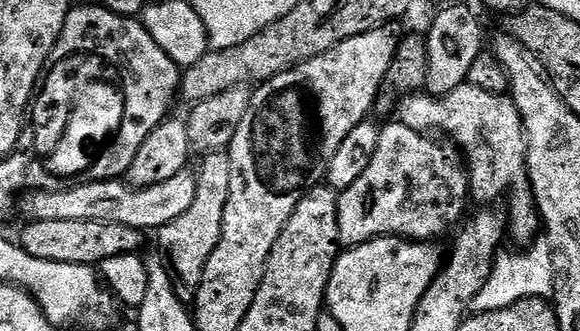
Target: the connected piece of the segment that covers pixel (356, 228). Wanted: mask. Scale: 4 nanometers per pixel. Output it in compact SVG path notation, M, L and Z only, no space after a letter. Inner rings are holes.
M396 120L390 122L390 126L380 127L377 147L363 176L359 176L355 184L338 193L337 223L339 224L339 242L342 247L361 246L373 238L390 236L408 238L414 242L437 240L440 234L447 233L453 225L456 227L466 217L465 205L471 202L470 171L466 163L464 166L447 147L440 146L433 139L436 137L421 134Z

